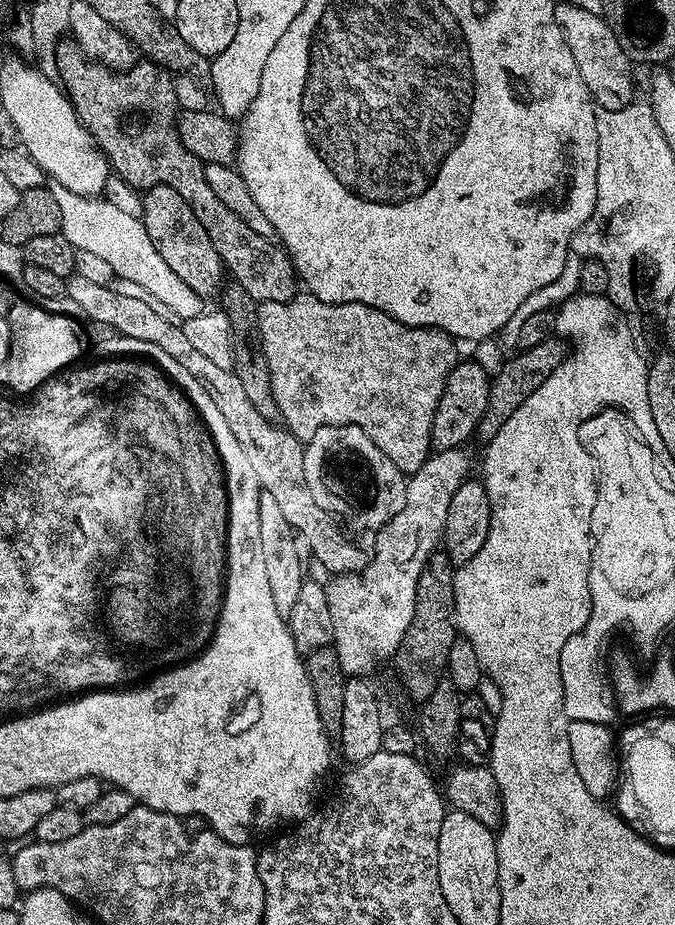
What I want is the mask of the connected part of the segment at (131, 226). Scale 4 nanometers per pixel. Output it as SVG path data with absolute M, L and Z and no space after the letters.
M52 184L51 190L62 214L59 233L71 242L73 248L90 250L96 257L107 261L115 277L129 279L142 286L147 293L154 294L159 302L177 315L180 322L206 311L205 297L194 294L194 290L190 290L190 286L186 286L186 282L182 282L182 278L166 266L154 242L150 242L150 234L146 234L146 226L139 215L131 216L105 198L79 196L61 184Z

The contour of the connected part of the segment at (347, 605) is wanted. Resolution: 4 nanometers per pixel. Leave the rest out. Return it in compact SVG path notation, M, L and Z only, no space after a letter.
M455 448L445 452L433 451L425 464L417 472L407 477L406 506L386 522L384 528L375 533L376 549L371 549L370 559L363 572L359 574L340 574L331 585L327 585L328 605L332 615L332 638L338 654L338 662L342 666L345 677L364 678L376 668L379 660L395 657L398 646L410 626L410 618L414 618L418 578L422 574L424 564L441 543L446 526L446 510L450 510L450 498L454 498L454 490L469 479L472 460L464 448Z

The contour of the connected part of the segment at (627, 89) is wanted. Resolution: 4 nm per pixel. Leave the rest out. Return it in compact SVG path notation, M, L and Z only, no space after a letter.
M560 2L556 5L556 21L566 38L566 46L570 46L570 54L574 54L574 62L578 62L578 74L582 74L582 82L586 82L586 90L592 95L597 109L613 112L633 103L634 65L622 46L618 46L616 31L603 15L595 16L590 10L582 10L571 2Z

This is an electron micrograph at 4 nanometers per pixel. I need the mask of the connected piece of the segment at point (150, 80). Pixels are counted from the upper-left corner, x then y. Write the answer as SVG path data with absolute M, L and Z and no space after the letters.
M60 42L55 45L56 54L56 66L55 71L60 74L58 76L59 83L62 85L64 92L67 93L68 99L71 100L72 105L76 108L76 113L80 119L80 125L92 135L92 139L96 141L96 145L104 151L104 157L108 159L108 167L113 173L116 172L129 184L132 188L140 188L139 190L147 190L158 186L159 184L165 184L170 186L174 190L178 190L178 194L182 194L182 198L186 198L186 206L190 206L190 210L194 210L195 216L198 218L198 222L202 222L202 226L206 230L206 234L210 234L210 242L214 242L214 250L218 250L220 260L223 262L227 275L231 277L235 283L242 286L242 290L246 290L246 294L250 294L250 298L254 298L260 304L266 302L282 302L283 304L287 300L292 300L298 294L298 277L296 275L296 268L292 264L292 260L289 258L287 252L279 243L273 242L269 237L262 234L254 234L254 230L250 230L250 226L246 226L246 222L242 222L242 218L238 218L238 214L234 214L234 210L228 209L218 197L215 196L214 190L210 190L210 185L206 182L206 170L204 169L204 161L194 158L194 154L190 154L190 150L186 150L186 146L182 146L182 138L178 134L176 129L176 121L178 119L178 107L175 98L175 82L173 73L169 72L164 67L163 63L153 62L147 58L141 59L139 62L132 65L131 68L125 68L123 70L117 70L114 68L108 68L105 64L97 64L94 60L89 60L80 50L80 45L75 42Z

